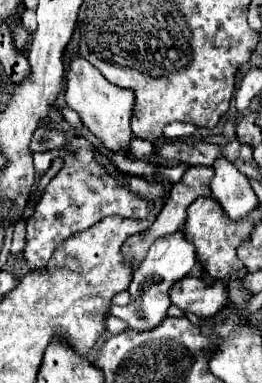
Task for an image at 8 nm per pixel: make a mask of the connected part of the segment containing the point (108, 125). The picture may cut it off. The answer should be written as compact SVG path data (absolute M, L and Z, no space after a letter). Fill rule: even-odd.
M76 55L70 61L66 71L66 105L72 107L82 123L110 149L110 151L126 151L130 139L134 137L130 131L130 115L132 115L132 99L134 93L130 89L122 89L112 85L92 63L84 57Z

